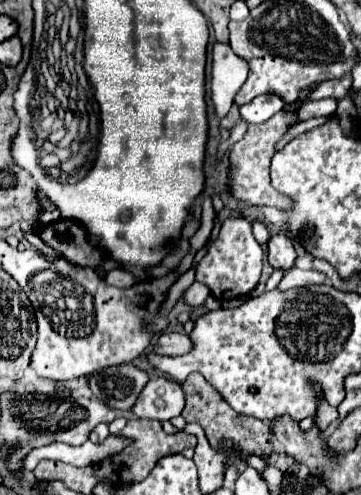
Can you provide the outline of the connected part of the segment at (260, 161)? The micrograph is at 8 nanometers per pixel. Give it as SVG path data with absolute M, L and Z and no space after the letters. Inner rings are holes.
M280 111L274 117L270 117L268 121L264 121L262 125L250 125L248 133L242 141L238 141L232 151L230 151L230 163L232 163L232 197L256 205L256 207L276 207L280 211L290 209L290 199L282 197L282 193L278 193L272 185L270 185L270 175L268 175L268 167L270 161L276 153L276 143L294 127L298 125L298 113L292 111Z

